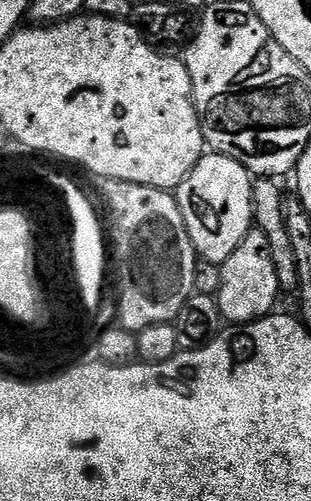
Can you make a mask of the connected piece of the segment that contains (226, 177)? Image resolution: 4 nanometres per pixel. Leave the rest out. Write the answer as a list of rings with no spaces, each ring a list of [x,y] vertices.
[[[209,151],[200,157],[200,160],[190,170],[190,174],[175,189],[174,195],[178,206],[181,208],[182,218],[185,219],[186,230],[189,232],[190,242],[196,250],[197,257],[206,264],[224,264],[234,250],[246,238],[248,232],[253,231],[252,218],[252,182],[253,175],[234,158],[230,158],[221,152]]]

